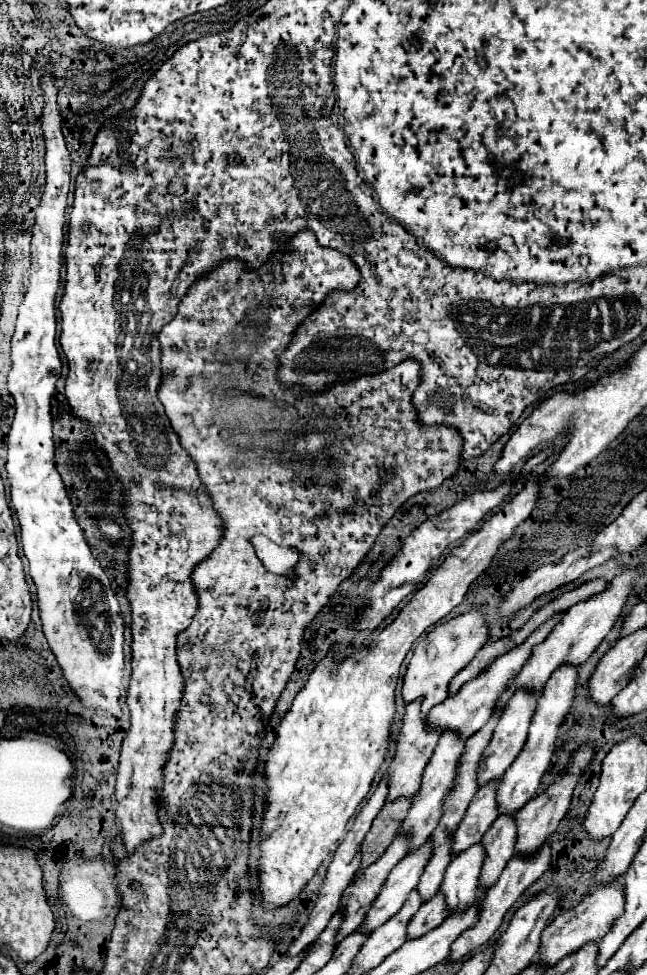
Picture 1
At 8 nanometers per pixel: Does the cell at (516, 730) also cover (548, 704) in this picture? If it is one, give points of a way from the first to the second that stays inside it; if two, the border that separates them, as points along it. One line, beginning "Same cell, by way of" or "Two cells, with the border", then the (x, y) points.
Two cells, with the border (499, 782), (505, 771), (511, 767), (525, 746), (540, 692)

